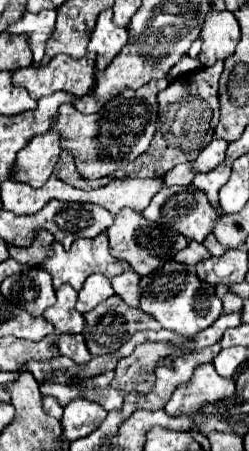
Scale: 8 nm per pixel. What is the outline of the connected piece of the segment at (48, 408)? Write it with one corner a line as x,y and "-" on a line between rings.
51,395
43,397
43,409
45,409
45,413
49,413
49,415
55,417
55,419
61,419
61,415
63,415
63,407
61,407
59,401
57,401
55,397
51,397

